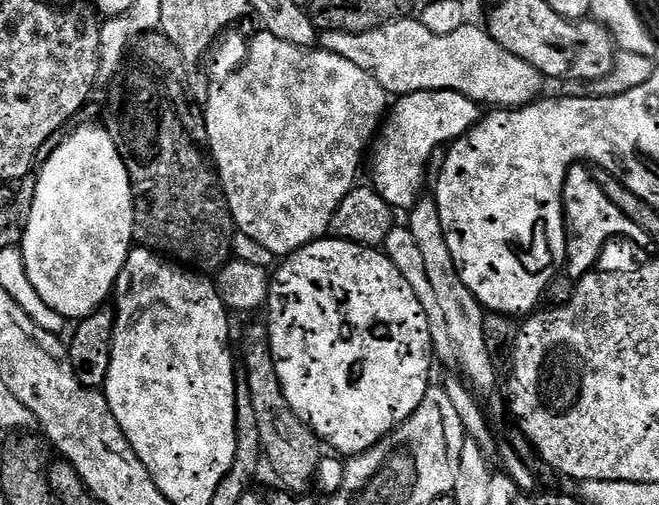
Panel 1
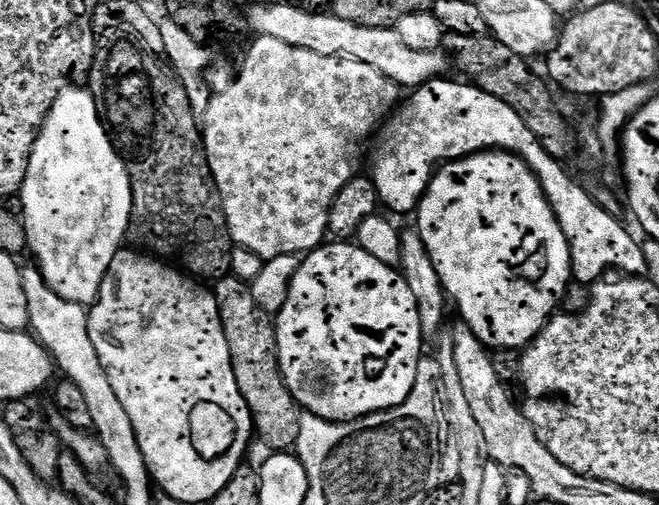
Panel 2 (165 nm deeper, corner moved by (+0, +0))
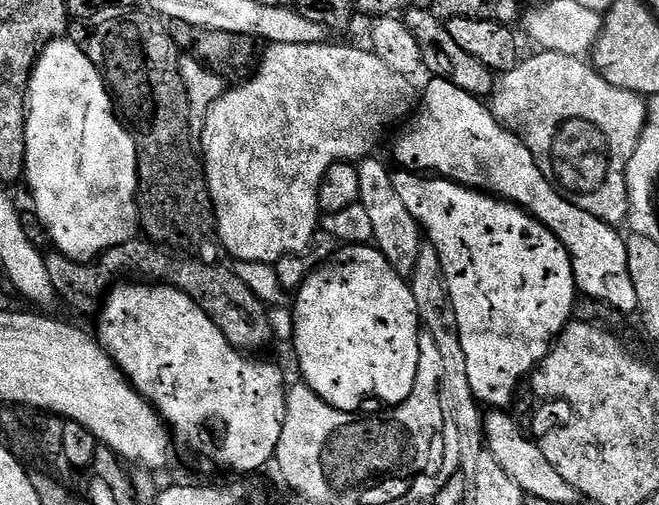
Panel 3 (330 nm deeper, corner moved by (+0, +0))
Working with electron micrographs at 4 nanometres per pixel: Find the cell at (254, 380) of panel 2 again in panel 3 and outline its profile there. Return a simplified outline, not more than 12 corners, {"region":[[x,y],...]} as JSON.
{"region":[[133,238],[44,261],[57,297],[95,317],[121,278],[185,292],[240,351],[273,343],[267,305],[227,265]]}

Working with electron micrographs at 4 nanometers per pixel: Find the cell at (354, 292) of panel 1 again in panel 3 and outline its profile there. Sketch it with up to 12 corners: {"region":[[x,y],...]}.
{"region":[[348,246],[295,293],[303,383],[327,404],[410,398],[411,283]]}

